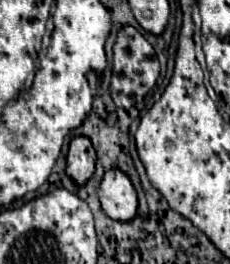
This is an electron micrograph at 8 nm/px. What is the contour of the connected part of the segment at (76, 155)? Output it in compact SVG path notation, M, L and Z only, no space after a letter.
M77 136L71 140L69 154L67 154L67 176L77 184L83 186L95 172L95 150L91 140L85 136Z

